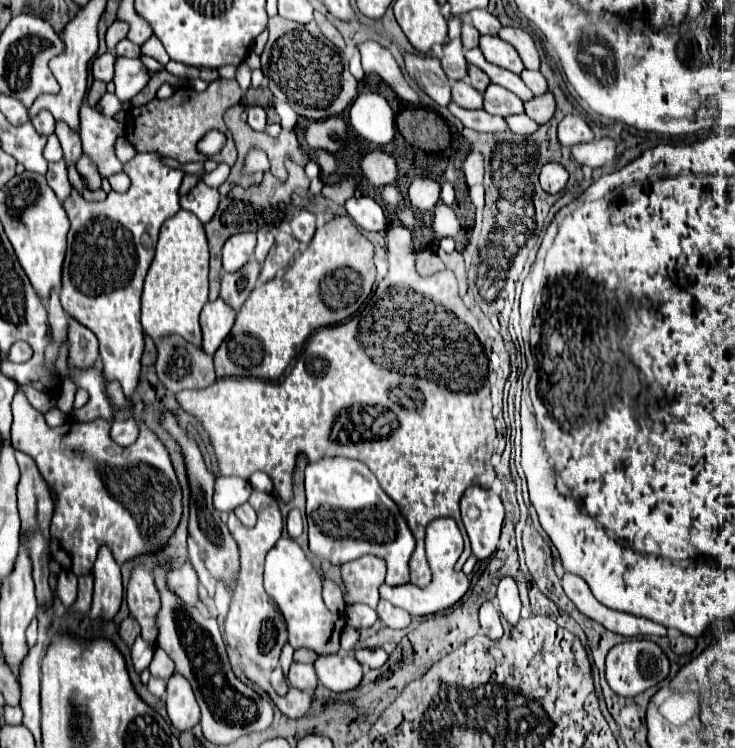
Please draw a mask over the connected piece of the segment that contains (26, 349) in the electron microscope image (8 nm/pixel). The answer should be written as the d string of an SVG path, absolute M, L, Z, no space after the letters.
M17 341L17 343L11 347L11 351L9 351L9 359L15 361L15 363L23 363L23 361L27 361L29 357L31 357L31 347L29 347L27 343L23 343L23 341Z

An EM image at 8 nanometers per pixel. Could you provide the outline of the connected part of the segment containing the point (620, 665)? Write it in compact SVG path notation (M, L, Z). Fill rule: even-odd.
M631 639L615 645L607 653L605 663L605 677L613 691L617 691L621 697L635 697L647 691L649 687L659 685L669 677L669 659L663 653L663 649L651 641L651 639Z

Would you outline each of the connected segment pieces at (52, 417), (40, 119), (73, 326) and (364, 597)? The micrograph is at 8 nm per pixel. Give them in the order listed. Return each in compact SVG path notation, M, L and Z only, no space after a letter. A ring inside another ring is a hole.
M51 407L51 411L45 413L45 421L47 421L49 427L59 427L67 421L67 415L63 415L57 407Z
M39 111L39 115L37 117L33 117L31 119L31 123L35 125L35 129L41 133L41 135L51 135L55 129L55 119L53 119L53 115L49 113L49 111Z
M69 317L69 345L71 345L71 351L69 351L69 361L71 365L83 369L83 367L89 367L89 365L95 365L97 357L99 357L99 347L97 347L97 339L95 335L83 327L77 319Z
M363 555L359 559L353 559L349 563L345 563L341 567L341 579L343 579L343 585L345 585L345 605L355 605L355 603L365 603L369 607L377 607L377 601L379 597L375 597L375 593L379 591L379 585L383 583L385 579L385 561L381 557L375 557L375 555Z

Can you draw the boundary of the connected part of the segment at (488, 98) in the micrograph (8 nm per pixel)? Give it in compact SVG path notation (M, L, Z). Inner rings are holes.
M491 85L485 91L485 111L491 115L501 115L501 117L509 117L509 115L517 115L517 113L525 113L523 101L513 95L511 91L507 91L505 87L499 85Z

